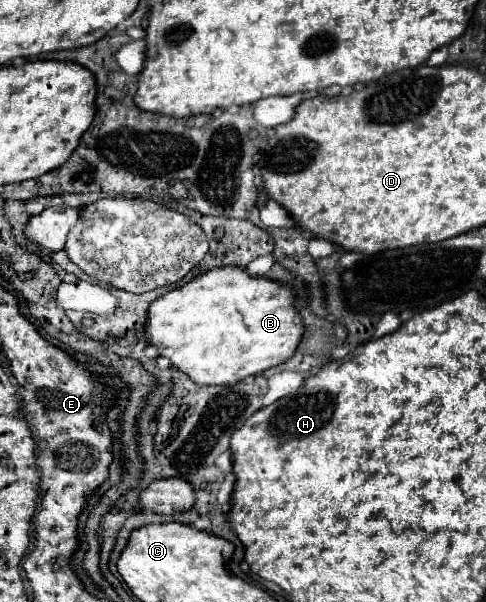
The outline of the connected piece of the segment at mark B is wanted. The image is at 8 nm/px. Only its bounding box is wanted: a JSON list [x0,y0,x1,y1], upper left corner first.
[146,265,306,385]

